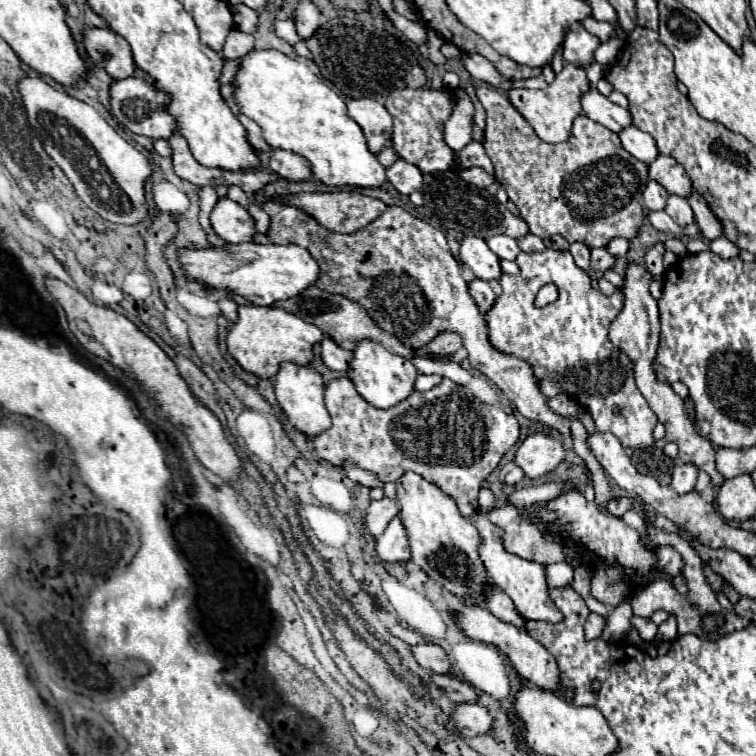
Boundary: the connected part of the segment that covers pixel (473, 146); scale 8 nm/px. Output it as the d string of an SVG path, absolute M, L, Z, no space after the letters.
M471 142L463 150L459 150L457 152L457 164L459 164L459 168L469 168L471 164L477 164L483 170L487 170L489 174L493 174L493 164L491 164L489 156L485 154L483 144L479 144L479 142Z

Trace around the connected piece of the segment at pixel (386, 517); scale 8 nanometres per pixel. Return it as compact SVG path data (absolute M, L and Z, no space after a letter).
M383 498L383 500L377 500L377 502L371 502L371 504L369 504L365 522L367 522L369 532L371 532L375 538L379 538L395 516L399 516L399 504L397 504L395 500Z

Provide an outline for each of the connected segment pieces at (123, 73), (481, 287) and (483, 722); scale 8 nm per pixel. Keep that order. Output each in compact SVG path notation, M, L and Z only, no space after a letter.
M105 28L85 30L85 48L93 62L103 66L113 80L123 80L133 76L135 62L131 56L131 46L125 38Z
M473 280L473 284L469 284L469 294L473 296L483 314L489 312L497 300L497 290L485 280Z
M457 704L455 724L463 736L491 736L493 734L493 716L485 706L475 704Z

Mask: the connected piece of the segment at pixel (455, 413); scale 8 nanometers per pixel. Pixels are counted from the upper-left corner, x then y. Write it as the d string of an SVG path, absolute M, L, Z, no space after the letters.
M351 378L331 380L325 388L325 404L333 426L311 440L313 448L319 458L333 466L353 462L375 472L383 482L395 482L405 472L415 472L453 498L461 516L471 518L477 512L481 482L497 468L503 454L517 444L519 422L513 414L483 404L465 390L443 378L439 386L427 392L413 392L405 402L389 410L377 410L359 396Z

